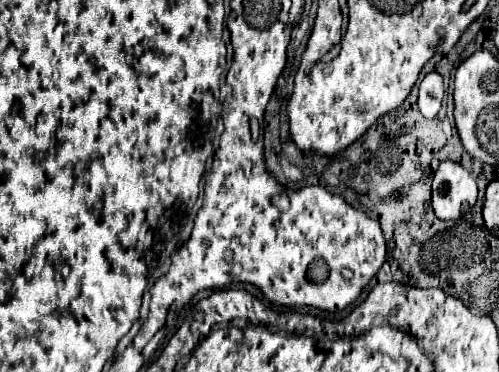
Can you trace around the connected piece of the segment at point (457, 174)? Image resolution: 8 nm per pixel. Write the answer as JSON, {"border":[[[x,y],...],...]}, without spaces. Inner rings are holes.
{"border":[[[442,162],[432,180],[432,208],[440,220],[456,220],[476,204],[476,180],[456,162]]]}

